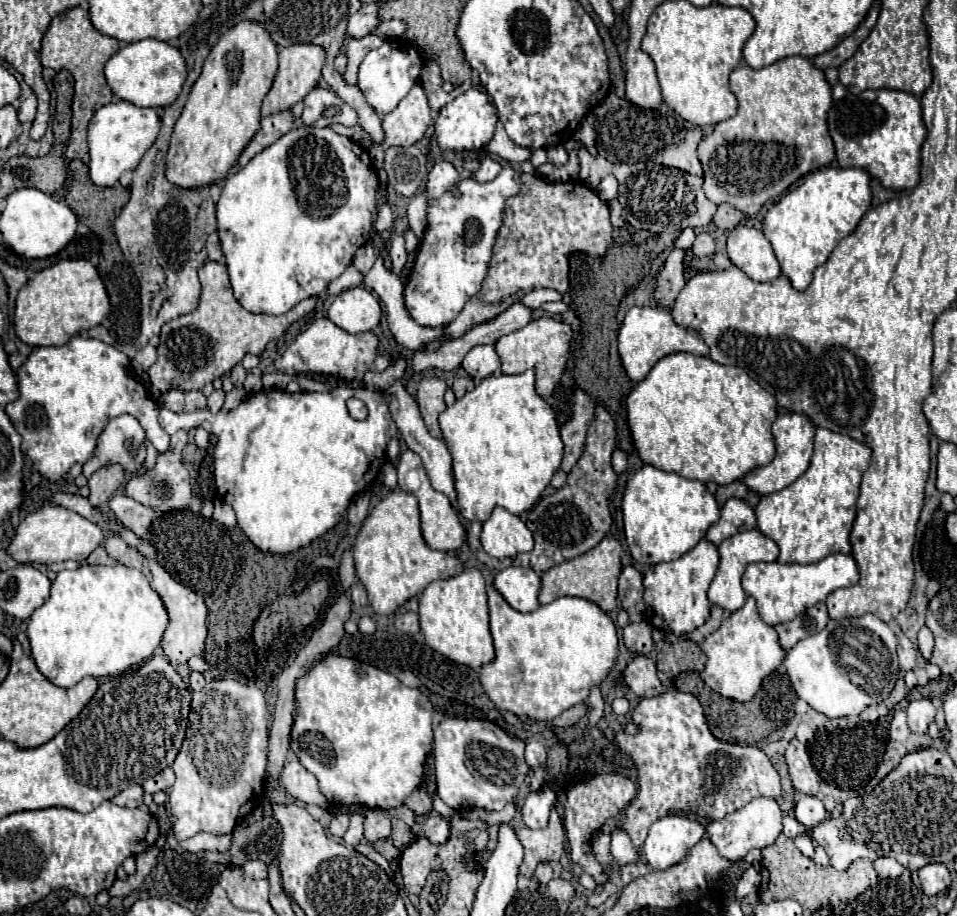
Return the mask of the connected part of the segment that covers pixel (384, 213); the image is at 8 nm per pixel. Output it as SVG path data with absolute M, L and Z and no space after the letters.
M383 205L383 207L379 209L377 221L375 221L375 229L377 229L377 231L387 231L391 225L393 225L393 211L391 211L389 205Z

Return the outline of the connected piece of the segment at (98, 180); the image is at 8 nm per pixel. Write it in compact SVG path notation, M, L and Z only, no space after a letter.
M117 101L117 103L109 103L109 105L101 107L93 115L93 119L89 123L89 131L87 131L89 155L91 155L91 161L89 161L91 181L99 187L115 185L123 171L135 169L139 165L141 157L155 143L159 129L161 129L161 119L159 119L157 111L151 107L143 109L129 101Z

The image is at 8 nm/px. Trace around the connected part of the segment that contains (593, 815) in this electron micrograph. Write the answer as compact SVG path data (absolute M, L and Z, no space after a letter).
M605 773L605 775L597 775L593 779L585 779L581 783L575 783L569 793L567 793L567 807L565 807L565 831L569 837L569 847L571 847L571 859L575 865L581 865L583 871L587 875L591 875L597 885L603 885L611 873L607 873L599 861L595 859L595 855L587 855L587 845L593 839L593 833L611 817L615 817L621 809L625 809L631 799L635 797L637 787L631 779L621 777L621 775L613 775L613 773Z

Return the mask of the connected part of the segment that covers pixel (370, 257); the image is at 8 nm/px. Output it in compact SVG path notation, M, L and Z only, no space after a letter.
M363 245L357 253L355 253L355 259L353 259L353 265L361 271L361 273L367 273L375 263L375 251L371 245Z

